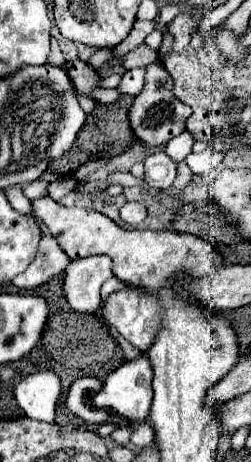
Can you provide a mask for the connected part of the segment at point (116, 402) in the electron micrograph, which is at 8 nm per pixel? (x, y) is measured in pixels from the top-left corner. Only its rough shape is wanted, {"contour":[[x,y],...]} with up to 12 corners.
{"contour":[[147,354],[113,370],[93,396],[97,408],[129,422],[149,416]]}

